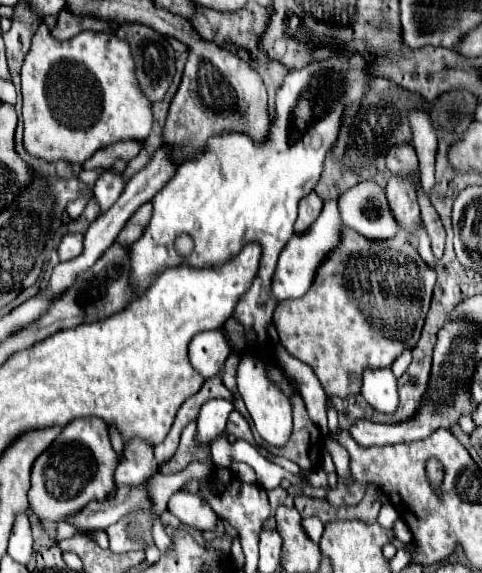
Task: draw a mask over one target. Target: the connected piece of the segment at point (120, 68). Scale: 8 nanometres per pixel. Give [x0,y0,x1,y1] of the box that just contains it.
[22,24,152,164]

